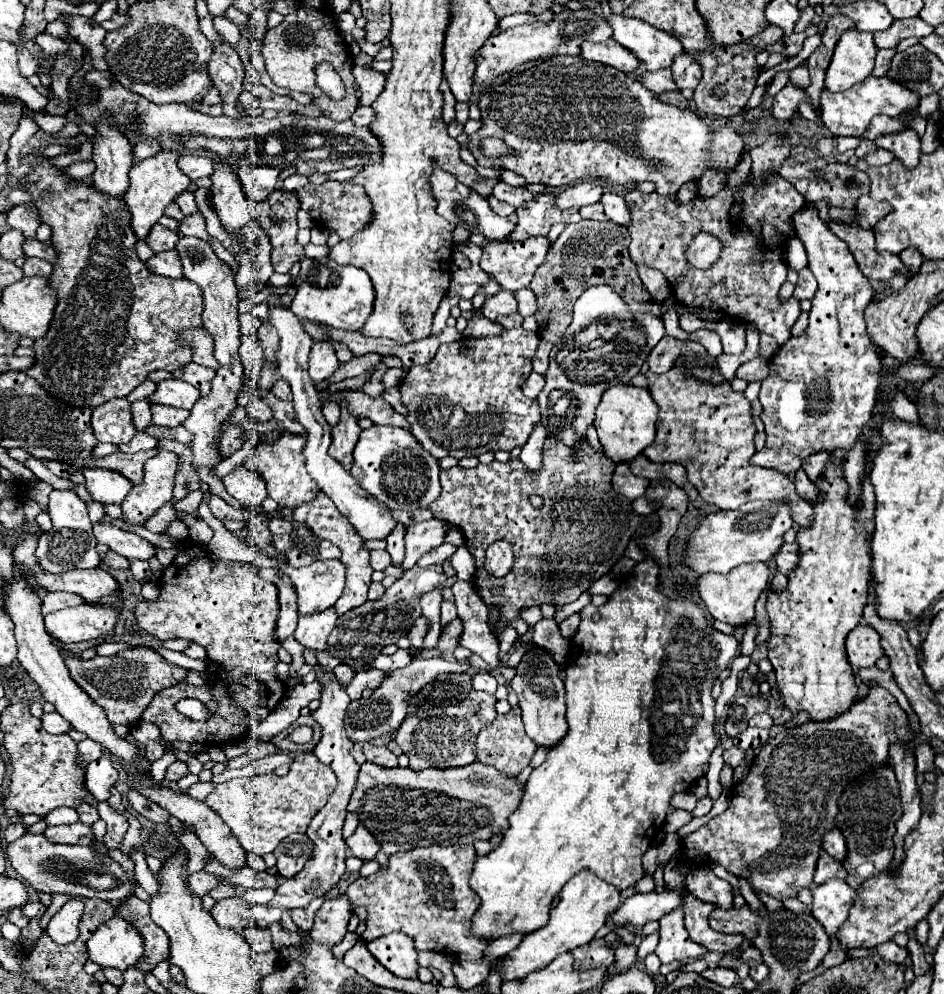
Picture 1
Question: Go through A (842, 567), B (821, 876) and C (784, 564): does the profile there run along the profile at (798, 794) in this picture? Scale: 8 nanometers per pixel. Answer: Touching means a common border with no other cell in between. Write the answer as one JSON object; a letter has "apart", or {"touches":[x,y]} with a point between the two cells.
{"A":{"touches":[835,716]},"B":{"touches":[815,866]},"C":"apart"}

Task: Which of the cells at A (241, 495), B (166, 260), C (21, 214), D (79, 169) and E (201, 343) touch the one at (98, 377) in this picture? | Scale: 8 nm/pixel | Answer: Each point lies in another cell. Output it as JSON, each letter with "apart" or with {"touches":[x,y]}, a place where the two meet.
{"A":"apart","B":{"touches":[160,275]},"C":{"touches":[39,212]},"D":{"touches":[68,176]},"E":{"touches":[183,344]}}

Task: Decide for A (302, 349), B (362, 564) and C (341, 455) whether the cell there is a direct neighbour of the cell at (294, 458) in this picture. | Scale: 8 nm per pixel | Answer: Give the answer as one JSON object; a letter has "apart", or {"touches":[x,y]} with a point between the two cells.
{"A":{"touches":[306,467]},"B":{"touches":[307,503]},"C":"apart"}

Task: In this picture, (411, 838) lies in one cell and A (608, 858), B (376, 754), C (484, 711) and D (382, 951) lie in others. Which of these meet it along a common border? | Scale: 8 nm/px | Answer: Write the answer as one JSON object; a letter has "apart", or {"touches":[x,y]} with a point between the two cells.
{"A":{"touches":[515,809]},"B":{"touches":[381,765]},"C":{"touches":[439,768]},"D":"apart"}

